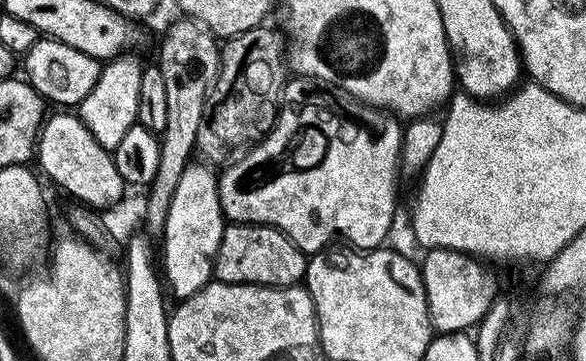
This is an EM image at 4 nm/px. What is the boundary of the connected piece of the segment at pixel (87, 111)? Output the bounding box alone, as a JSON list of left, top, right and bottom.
[78,55,145,153]

